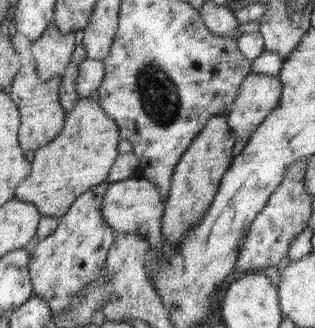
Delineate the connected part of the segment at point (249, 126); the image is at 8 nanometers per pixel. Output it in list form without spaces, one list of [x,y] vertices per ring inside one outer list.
[[[248,73],[241,82],[236,100],[230,106],[227,123],[236,138],[247,138],[281,102],[278,77]]]

